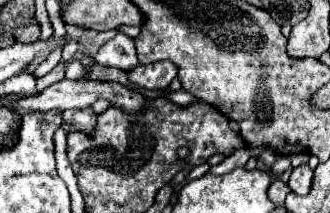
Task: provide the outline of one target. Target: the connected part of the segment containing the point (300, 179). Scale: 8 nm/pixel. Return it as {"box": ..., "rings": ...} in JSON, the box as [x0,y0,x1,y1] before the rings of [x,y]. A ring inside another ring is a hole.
{"box":[289,165,313,195],"rings":[[[299,165],[291,171],[289,187],[297,195],[307,195],[311,189],[311,181],[313,181],[313,169],[309,165]]]}

